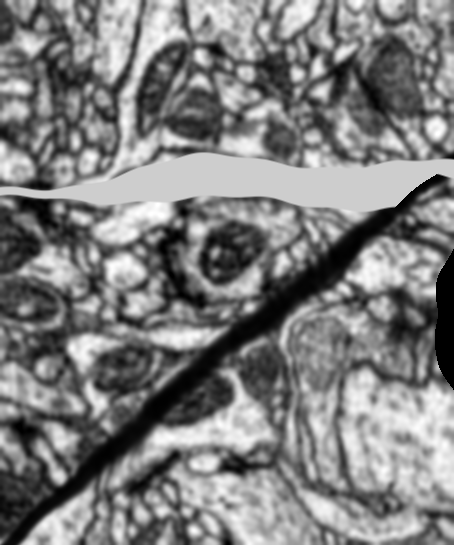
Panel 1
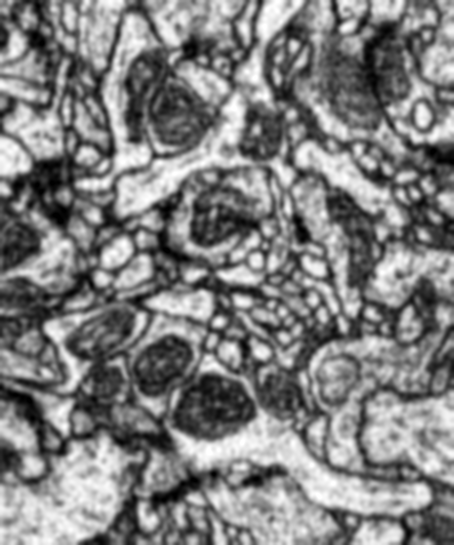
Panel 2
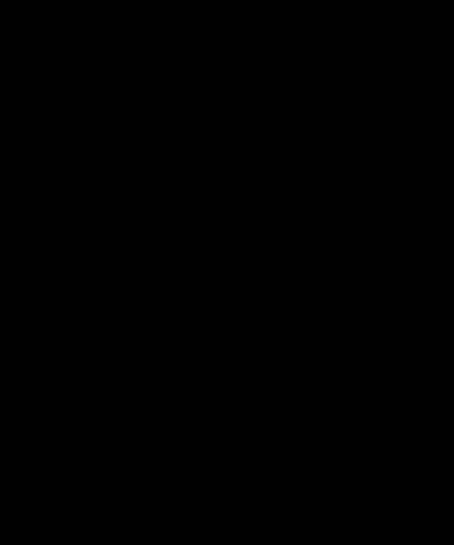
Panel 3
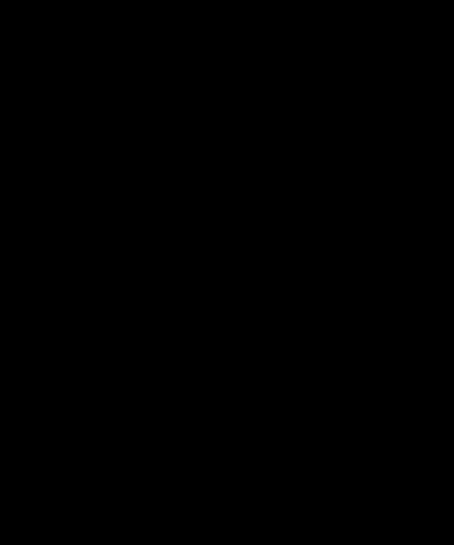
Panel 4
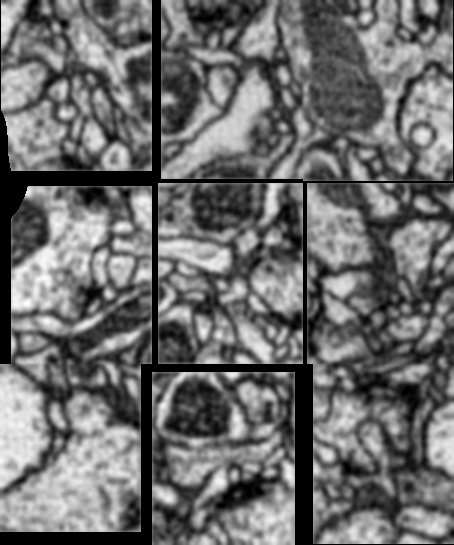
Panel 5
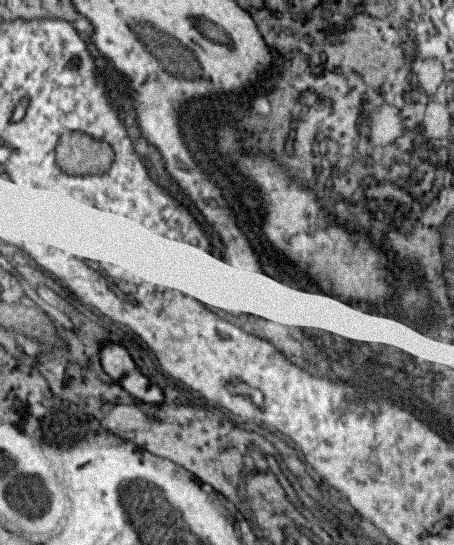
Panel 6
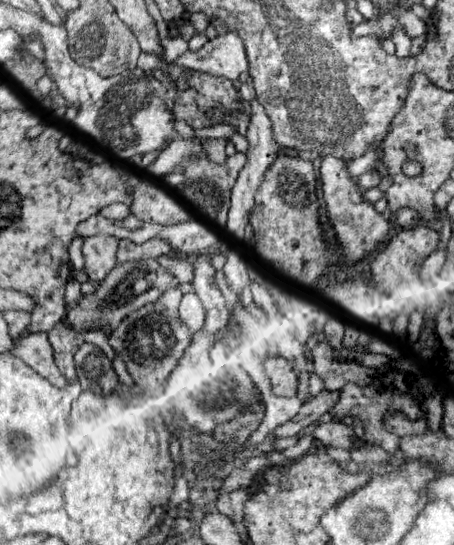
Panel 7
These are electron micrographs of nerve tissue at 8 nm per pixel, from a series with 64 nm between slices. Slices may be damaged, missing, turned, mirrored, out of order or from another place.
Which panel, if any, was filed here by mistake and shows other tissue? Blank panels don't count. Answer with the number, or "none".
6

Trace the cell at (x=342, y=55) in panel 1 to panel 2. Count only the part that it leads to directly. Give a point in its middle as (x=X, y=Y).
(x=352, y=26)

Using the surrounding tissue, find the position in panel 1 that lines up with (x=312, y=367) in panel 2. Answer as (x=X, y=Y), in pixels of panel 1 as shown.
(x=293, y=338)

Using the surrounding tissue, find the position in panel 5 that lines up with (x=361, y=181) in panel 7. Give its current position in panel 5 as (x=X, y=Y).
(x=377, y=167)

